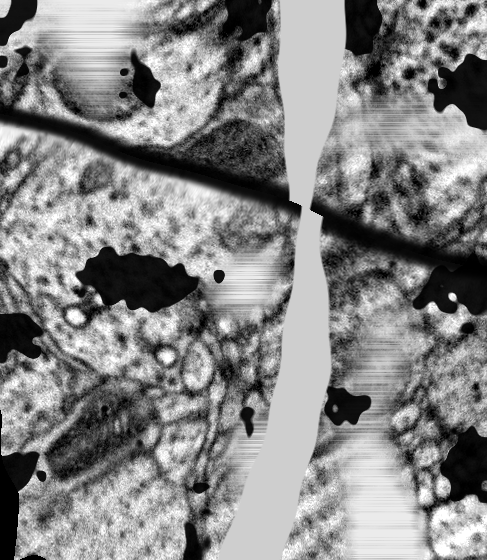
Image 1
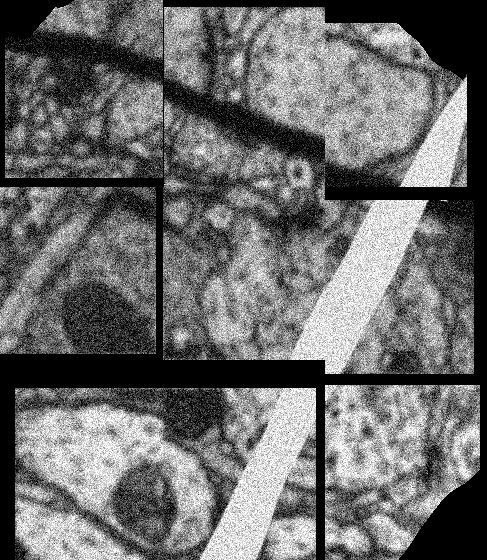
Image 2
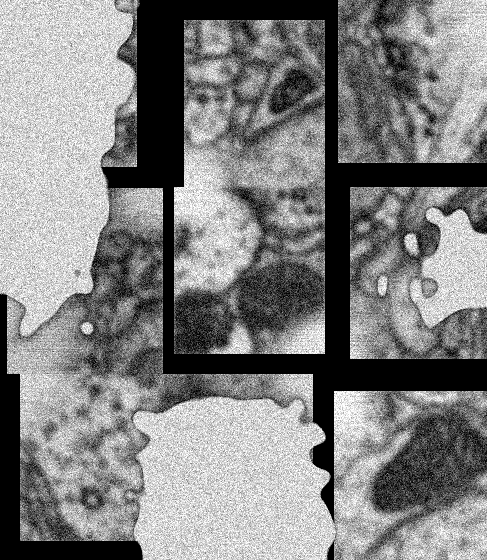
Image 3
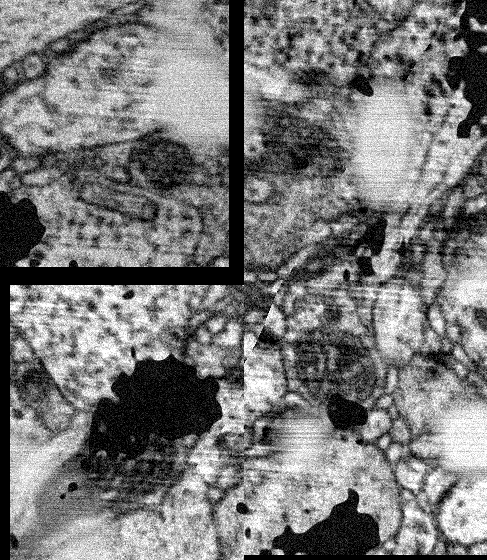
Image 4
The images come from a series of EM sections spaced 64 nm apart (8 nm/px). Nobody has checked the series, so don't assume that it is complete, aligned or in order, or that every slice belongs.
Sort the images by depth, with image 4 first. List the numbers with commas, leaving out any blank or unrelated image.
4, 3, 1, 2

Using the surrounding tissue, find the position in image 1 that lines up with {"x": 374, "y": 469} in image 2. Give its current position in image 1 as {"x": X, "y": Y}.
{"x": 23, "y": 216}

